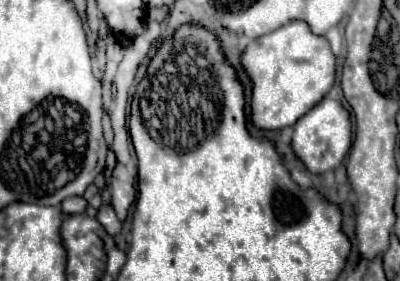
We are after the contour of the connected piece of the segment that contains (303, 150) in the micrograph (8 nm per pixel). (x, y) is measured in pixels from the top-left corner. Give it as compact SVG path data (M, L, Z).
M324 97L318 105L314 105L304 117L296 121L290 145L294 149L294 155L306 165L310 173L326 173L336 169L344 161L352 145L352 125L348 111L338 101Z

